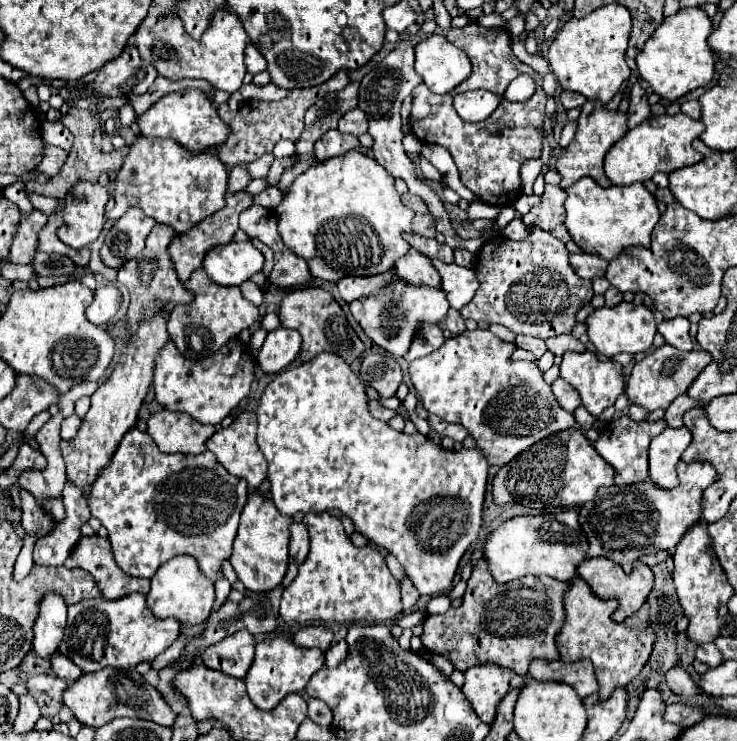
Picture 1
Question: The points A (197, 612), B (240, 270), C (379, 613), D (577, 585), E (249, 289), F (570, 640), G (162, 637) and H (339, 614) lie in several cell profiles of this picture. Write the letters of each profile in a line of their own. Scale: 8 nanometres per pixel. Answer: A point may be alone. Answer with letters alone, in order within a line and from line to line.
A
B
C H
D F
E
G

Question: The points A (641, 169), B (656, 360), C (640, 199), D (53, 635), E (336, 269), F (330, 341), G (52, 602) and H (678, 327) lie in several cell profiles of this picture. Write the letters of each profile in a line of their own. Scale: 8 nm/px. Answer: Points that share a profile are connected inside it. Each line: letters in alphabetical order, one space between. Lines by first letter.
A
B
C
D G
E
F
H

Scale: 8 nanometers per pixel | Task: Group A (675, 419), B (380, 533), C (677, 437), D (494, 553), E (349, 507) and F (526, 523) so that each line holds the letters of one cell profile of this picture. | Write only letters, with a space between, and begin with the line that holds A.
A
B E
C
D F

